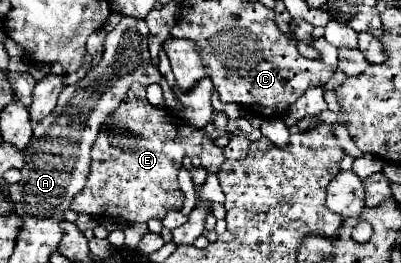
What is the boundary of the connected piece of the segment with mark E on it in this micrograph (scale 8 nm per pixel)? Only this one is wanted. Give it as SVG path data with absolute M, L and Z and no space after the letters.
M130 85L130 93L126 93L120 107L101 129L92 145L92 167L86 187L70 203L70 209L76 213L88 213L92 217L104 217L106 213L126 223L148 223L154 217L162 219L170 209L180 211L184 205L184 193L176 179L184 157L192 159L198 155L200 167L208 173L218 173L226 161L223 148L214 139L190 129L186 121L178 121L176 113L170 111L168 119L166 111L150 105L144 85Z

